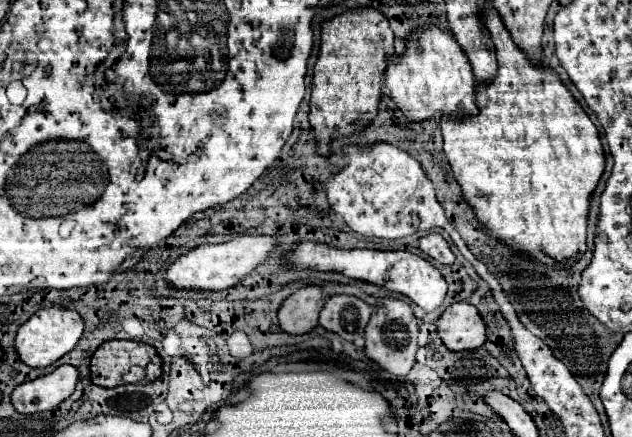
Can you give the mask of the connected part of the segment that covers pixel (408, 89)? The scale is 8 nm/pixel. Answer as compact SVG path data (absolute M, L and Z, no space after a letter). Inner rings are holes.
M426 29L418 37L410 37L402 57L394 57L384 73L384 85L398 109L412 121L428 121L436 117L468 117L478 115L476 77L468 57L462 53L454 37L442 29Z

